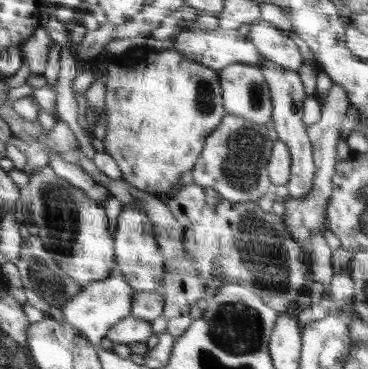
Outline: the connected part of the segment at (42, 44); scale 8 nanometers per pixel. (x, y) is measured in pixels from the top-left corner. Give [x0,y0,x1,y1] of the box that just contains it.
[20,28,52,75]

